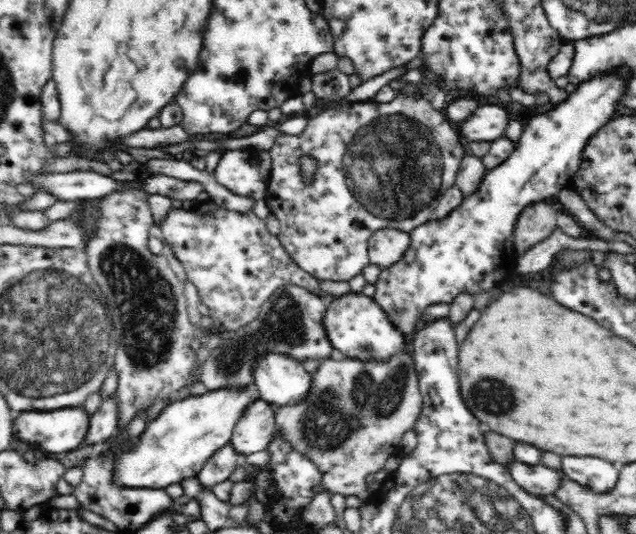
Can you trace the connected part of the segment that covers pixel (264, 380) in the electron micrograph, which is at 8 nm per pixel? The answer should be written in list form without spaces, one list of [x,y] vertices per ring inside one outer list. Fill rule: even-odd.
[[[272,350],[260,355],[252,363],[251,375],[254,376],[254,384],[260,391],[260,398],[273,406],[300,404],[311,391],[311,375],[302,363],[285,354],[274,353]]]

